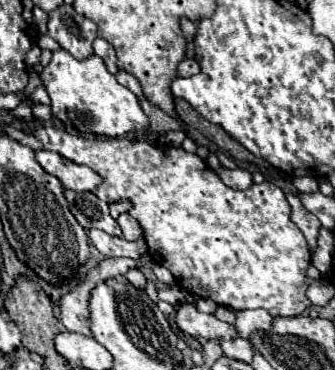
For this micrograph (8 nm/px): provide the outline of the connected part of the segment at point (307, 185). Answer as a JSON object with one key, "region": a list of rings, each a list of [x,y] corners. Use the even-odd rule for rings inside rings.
{"region":[[[310,176],[293,177],[292,182],[297,190],[303,193],[310,194],[319,190],[317,179]]]}

